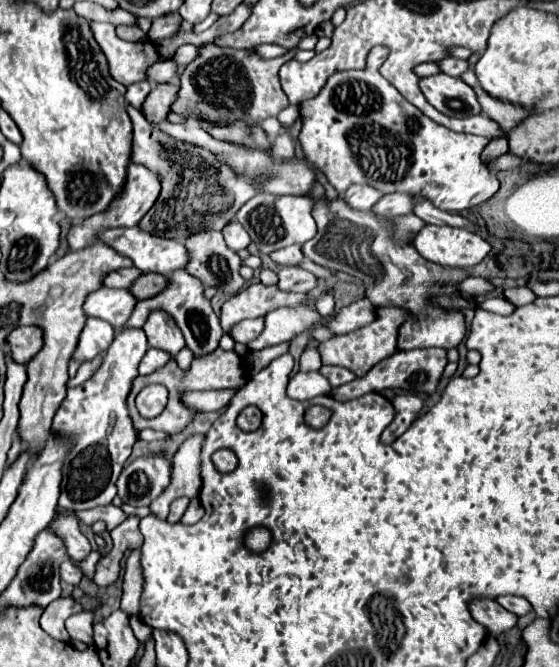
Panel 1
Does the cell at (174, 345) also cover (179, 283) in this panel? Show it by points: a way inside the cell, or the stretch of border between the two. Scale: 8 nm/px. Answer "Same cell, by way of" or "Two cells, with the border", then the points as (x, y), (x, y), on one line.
Two cells, with the border (143, 328), (148, 316), (153, 311), (163, 311), (163, 313), (169, 314), (169, 317), (172, 317), (178, 328), (180, 328), (185, 338), (185, 347)

